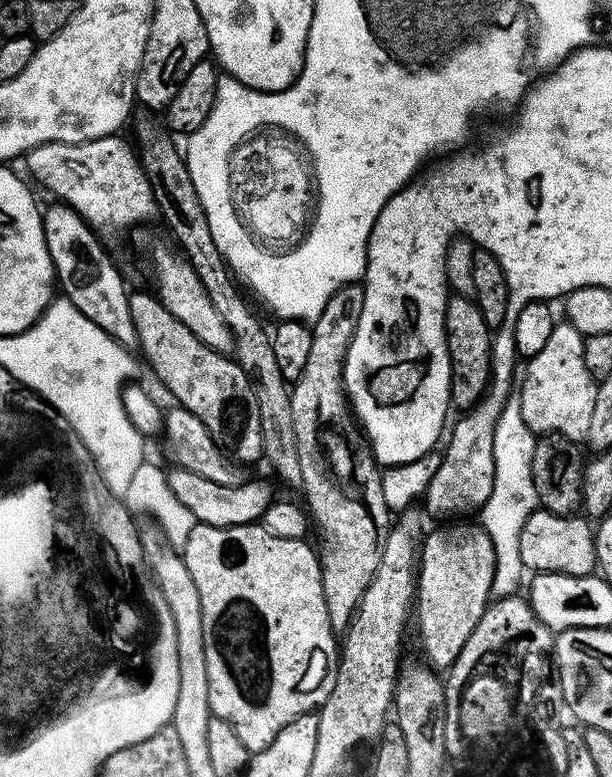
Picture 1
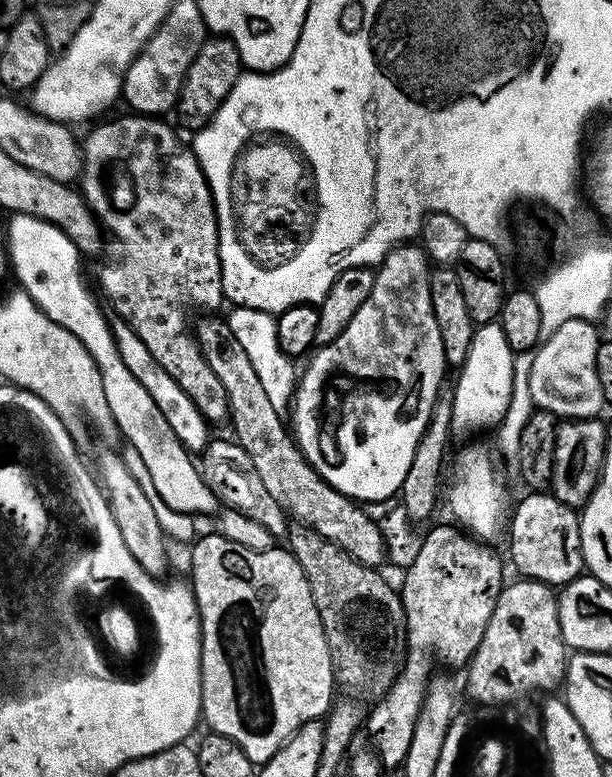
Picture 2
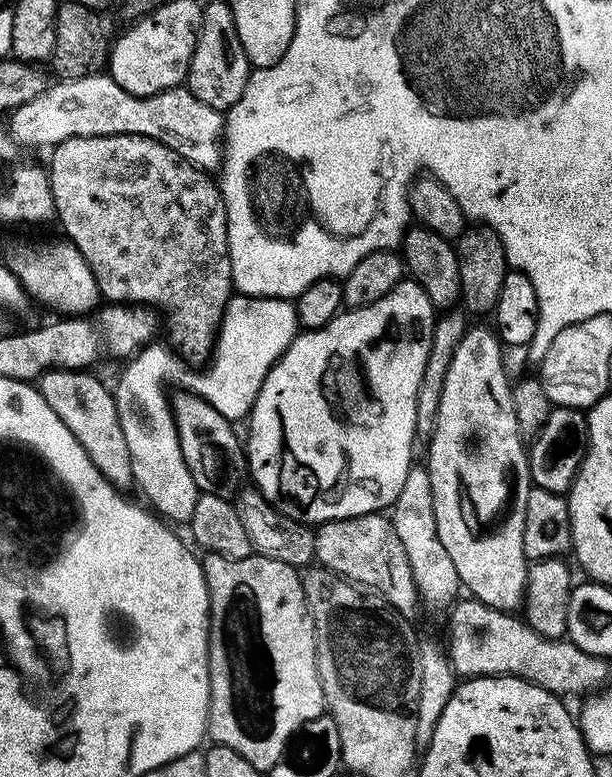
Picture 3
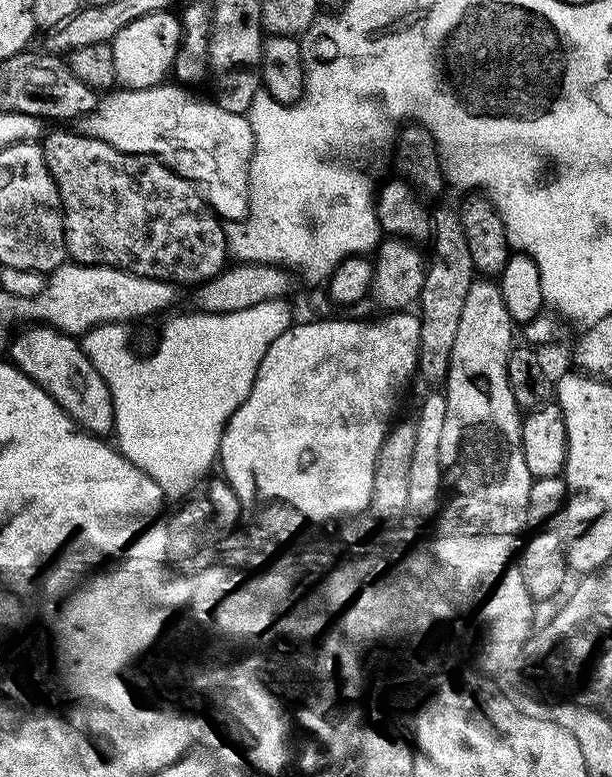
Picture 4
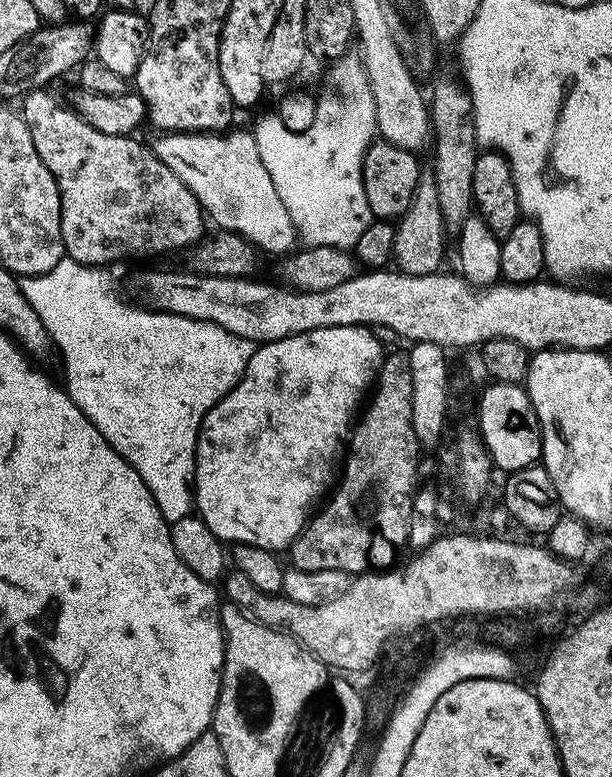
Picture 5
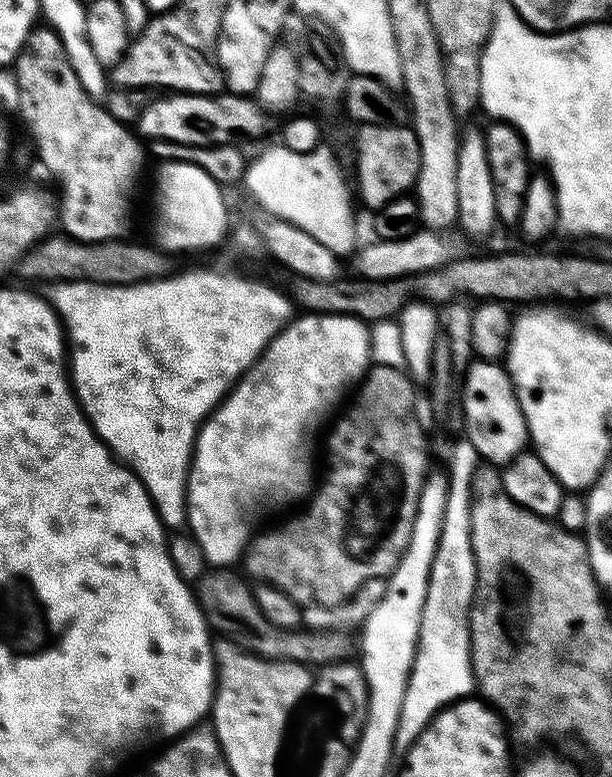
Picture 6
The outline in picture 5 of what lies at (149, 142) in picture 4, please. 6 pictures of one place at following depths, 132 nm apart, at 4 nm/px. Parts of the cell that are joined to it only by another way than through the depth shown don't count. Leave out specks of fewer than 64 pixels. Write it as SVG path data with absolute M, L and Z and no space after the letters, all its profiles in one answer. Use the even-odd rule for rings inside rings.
M251 131L209 134L206 132L170 132L160 134L156 141L151 141L150 147L156 157L178 178L182 178L191 192L198 198L201 208L210 217L217 229L225 232L236 232L257 245L261 253L280 252L288 254L297 247L298 233L282 198L278 198L278 190L274 190L274 182L270 178L270 170L262 163L262 154L258 154L258 142Z

